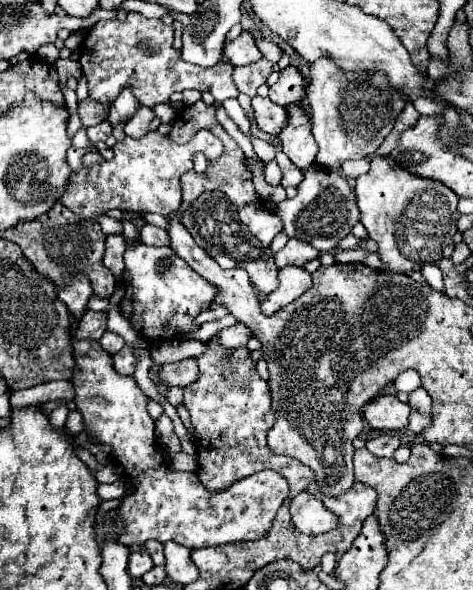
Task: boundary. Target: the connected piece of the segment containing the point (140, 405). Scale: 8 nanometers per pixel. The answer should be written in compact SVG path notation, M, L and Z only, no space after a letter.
M75 340L75 374L73 374L73 386L75 386L75 404L85 420L85 430L91 438L95 438L99 444L105 444L111 448L111 458L121 468L123 476L129 480L131 490L123 498L119 508L119 518L123 524L123 532L119 534L119 542L125 546L143 546L147 540L159 540L161 544L173 540L177 544L187 546L189 550L227 544L227 542L241 542L241 540L259 540L263 538L275 520L277 510L281 508L283 500L289 496L287 480L273 472L273 470L261 470L255 472L243 480L233 482L229 488L221 492L211 492L203 484L199 484L197 472L177 472L167 462L167 452L157 444L155 438L155 422L147 412L147 396L141 392L141 388L135 384L135 380L129 376L119 376L113 370L111 354L103 352L103 348L97 342L89 340Z

